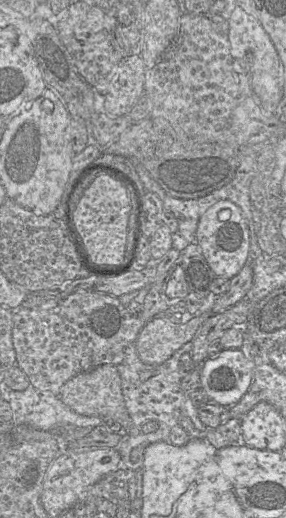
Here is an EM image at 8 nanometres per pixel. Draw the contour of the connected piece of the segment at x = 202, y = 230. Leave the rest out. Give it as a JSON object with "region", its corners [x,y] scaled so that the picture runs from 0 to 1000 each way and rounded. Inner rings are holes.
{"region":[[[801,386],[741,396],[696,423],[682,467],[755,535],[804,541],[874,502],[871,440],[843,403]]]}

